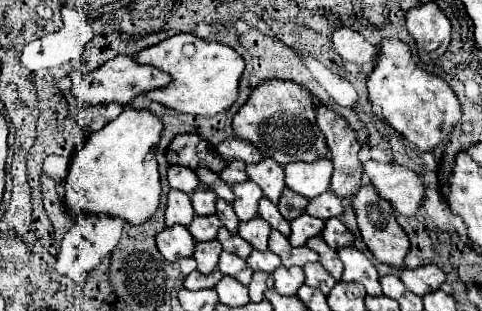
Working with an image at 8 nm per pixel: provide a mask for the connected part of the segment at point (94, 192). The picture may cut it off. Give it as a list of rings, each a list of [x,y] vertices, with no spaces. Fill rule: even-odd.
[[[124,109],[114,121],[94,131],[74,155],[64,181],[66,205],[78,213],[122,217],[132,225],[148,221],[160,201],[160,173],[156,145],[162,137],[162,121],[146,109]]]

